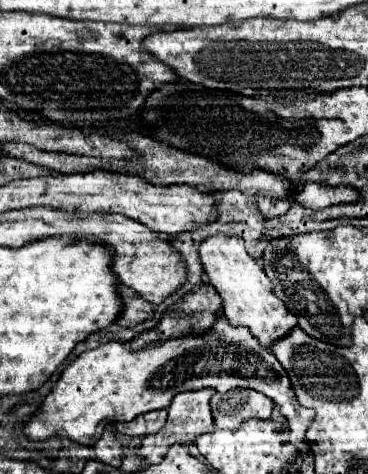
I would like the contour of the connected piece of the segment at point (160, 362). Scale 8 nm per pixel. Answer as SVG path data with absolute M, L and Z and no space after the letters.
M217 316L213 328L203 334L169 338L137 352L121 342L105 342L93 350L85 350L63 370L51 394L43 400L41 412L25 426L25 434L33 440L67 436L83 446L93 446L107 422L129 422L139 414L169 408L175 394L201 388L215 388L217 392L253 388L269 396L289 422L291 444L307 452L307 444L303 444L305 430L315 412L297 402L287 372L279 366L271 350L263 348L247 328L231 326L225 316Z

